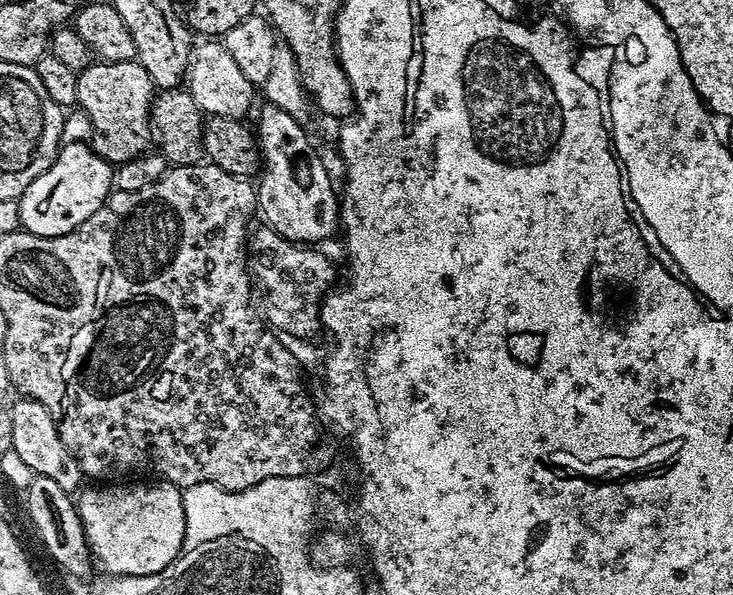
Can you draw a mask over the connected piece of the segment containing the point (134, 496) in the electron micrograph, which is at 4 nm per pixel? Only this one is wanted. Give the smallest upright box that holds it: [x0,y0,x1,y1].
[75,482,184,577]

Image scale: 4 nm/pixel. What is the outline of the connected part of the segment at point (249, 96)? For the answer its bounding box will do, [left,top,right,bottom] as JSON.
[186,38,257,120]

